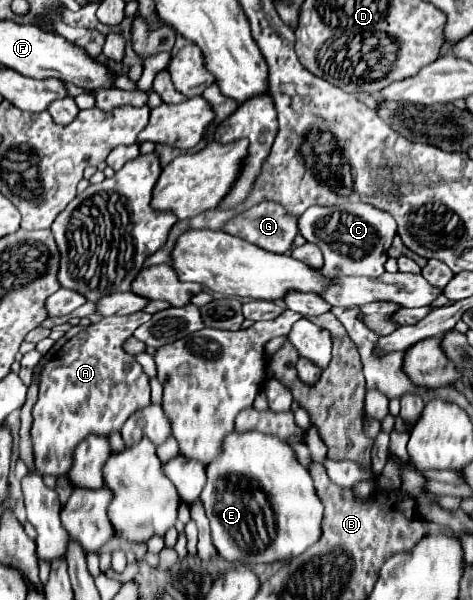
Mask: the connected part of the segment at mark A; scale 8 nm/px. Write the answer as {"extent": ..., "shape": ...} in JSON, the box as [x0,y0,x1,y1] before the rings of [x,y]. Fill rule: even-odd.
{"extent":[31,311,151,475],"shape":[[[145,311],[101,319],[71,337],[45,365],[31,425],[35,469],[39,475],[65,475],[75,447],[85,437],[119,431],[131,413],[151,403],[149,377],[135,357],[123,351],[125,339],[149,319],[151,315]]]}

